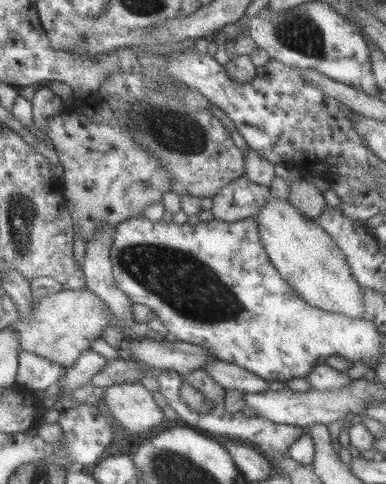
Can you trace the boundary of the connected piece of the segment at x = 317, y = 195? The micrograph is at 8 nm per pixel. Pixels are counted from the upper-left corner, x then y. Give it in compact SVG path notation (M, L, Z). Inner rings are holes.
M302 179L291 182L288 189L289 194L287 194L286 201L303 216L311 220L317 220L326 207L323 193L317 190L313 184Z

